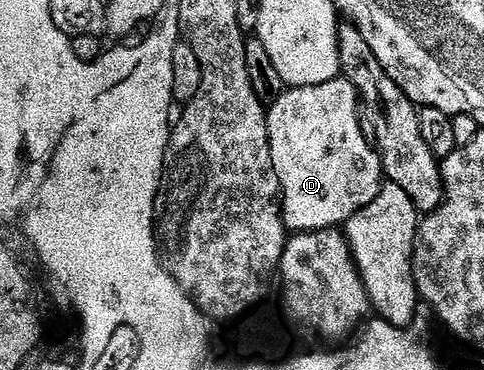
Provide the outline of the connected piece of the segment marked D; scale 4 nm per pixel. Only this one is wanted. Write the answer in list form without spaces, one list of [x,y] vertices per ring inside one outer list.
[[[338,76],[327,80],[323,84],[314,86],[294,86],[282,90],[275,101],[268,103],[265,119],[267,120],[267,132],[269,133],[269,147],[271,148],[271,164],[275,168],[275,176],[279,176],[281,185],[281,214],[285,218],[285,229],[289,232],[304,232],[306,230],[325,230],[337,228],[349,221],[355,212],[359,212],[381,191],[383,185],[383,171],[381,169],[381,156],[377,153],[374,143],[361,131],[361,118],[357,115],[359,110],[359,95],[357,89],[350,84],[344,76]]]

